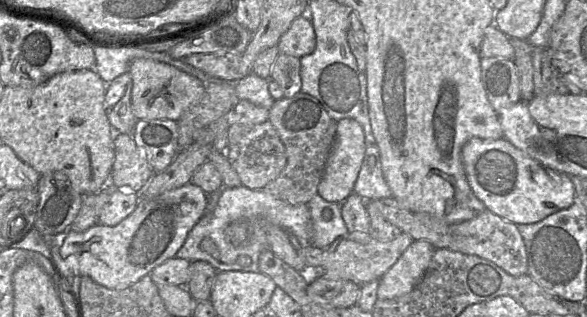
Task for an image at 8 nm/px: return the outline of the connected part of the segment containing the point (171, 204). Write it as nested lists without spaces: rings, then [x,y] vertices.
[[[193,182],[154,198],[141,198],[134,212],[116,226],[96,223],[84,232],[69,229],[58,243],[60,255],[79,276],[90,277],[109,289],[125,289],[149,275],[155,267],[176,257],[189,232],[207,212],[208,199],[209,196]]]

